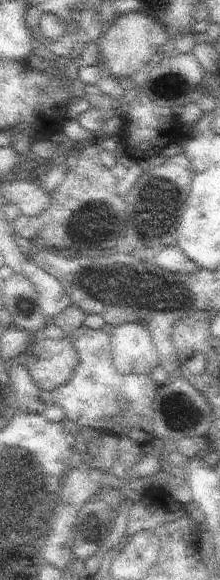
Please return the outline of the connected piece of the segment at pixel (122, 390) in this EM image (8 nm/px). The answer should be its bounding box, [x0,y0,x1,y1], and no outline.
[52,326,160,446]

